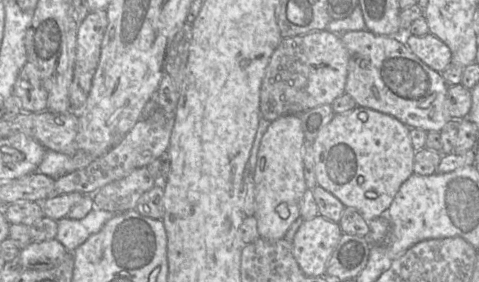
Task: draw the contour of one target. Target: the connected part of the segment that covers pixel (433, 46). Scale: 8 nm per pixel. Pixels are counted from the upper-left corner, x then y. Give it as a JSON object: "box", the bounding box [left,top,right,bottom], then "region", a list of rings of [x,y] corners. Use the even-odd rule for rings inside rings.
{"box":[400,33,451,73],"region":[[[431,33],[424,36],[400,36],[406,46],[426,65],[441,73],[451,64],[451,51],[439,38]]]}

